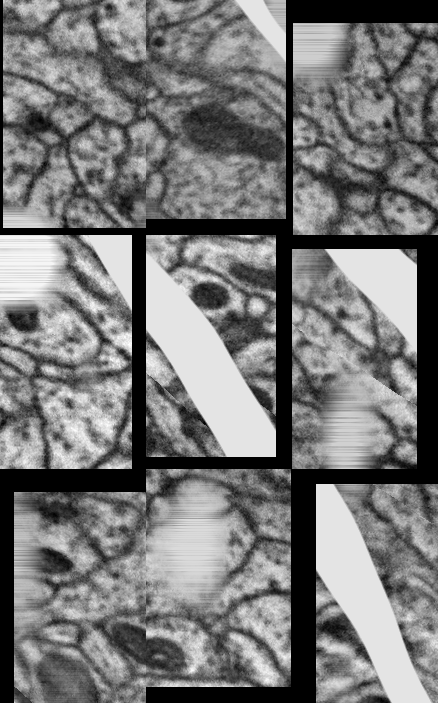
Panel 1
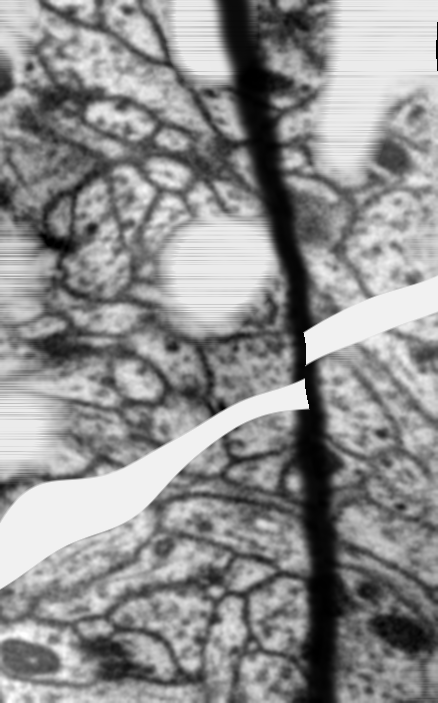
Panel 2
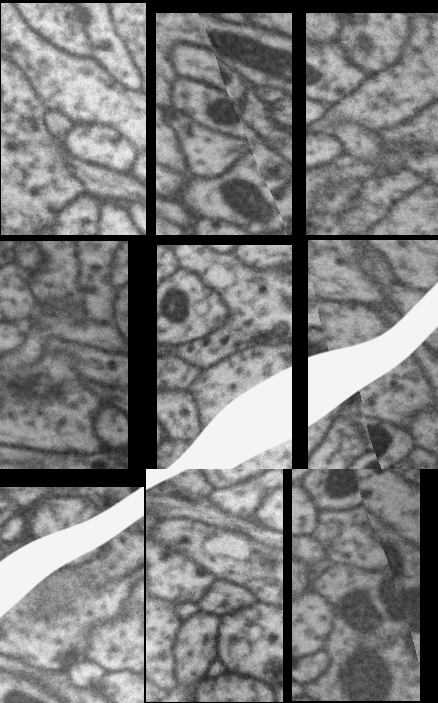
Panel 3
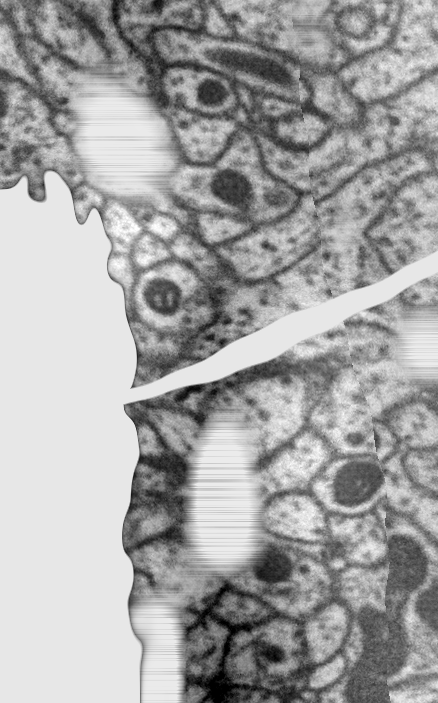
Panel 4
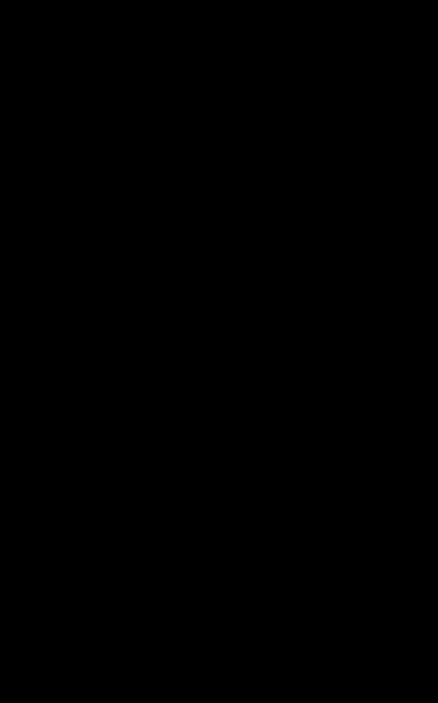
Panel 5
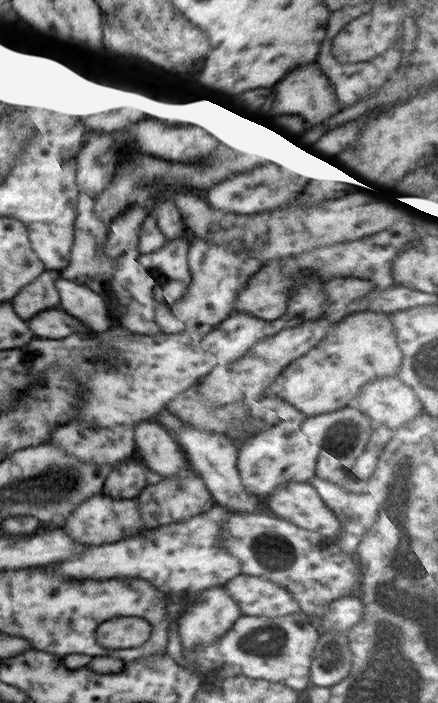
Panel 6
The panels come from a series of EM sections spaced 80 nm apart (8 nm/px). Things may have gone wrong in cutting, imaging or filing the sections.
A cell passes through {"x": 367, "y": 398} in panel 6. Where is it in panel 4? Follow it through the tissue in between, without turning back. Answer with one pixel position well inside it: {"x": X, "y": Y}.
{"x": 421, "y": 428}

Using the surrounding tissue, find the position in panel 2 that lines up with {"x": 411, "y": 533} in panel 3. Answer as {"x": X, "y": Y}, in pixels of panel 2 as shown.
{"x": 405, "y": 563}

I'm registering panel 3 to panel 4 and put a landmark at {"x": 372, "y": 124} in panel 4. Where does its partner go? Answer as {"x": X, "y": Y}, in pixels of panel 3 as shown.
{"x": 379, "y": 143}

